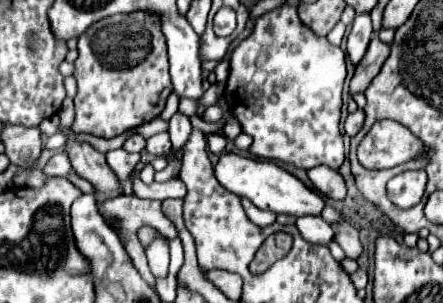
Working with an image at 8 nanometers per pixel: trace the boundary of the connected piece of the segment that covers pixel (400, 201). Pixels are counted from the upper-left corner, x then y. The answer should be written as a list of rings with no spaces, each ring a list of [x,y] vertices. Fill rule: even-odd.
[[[406,171],[387,183],[387,196],[397,207],[408,209],[420,203],[426,187],[424,171]]]

